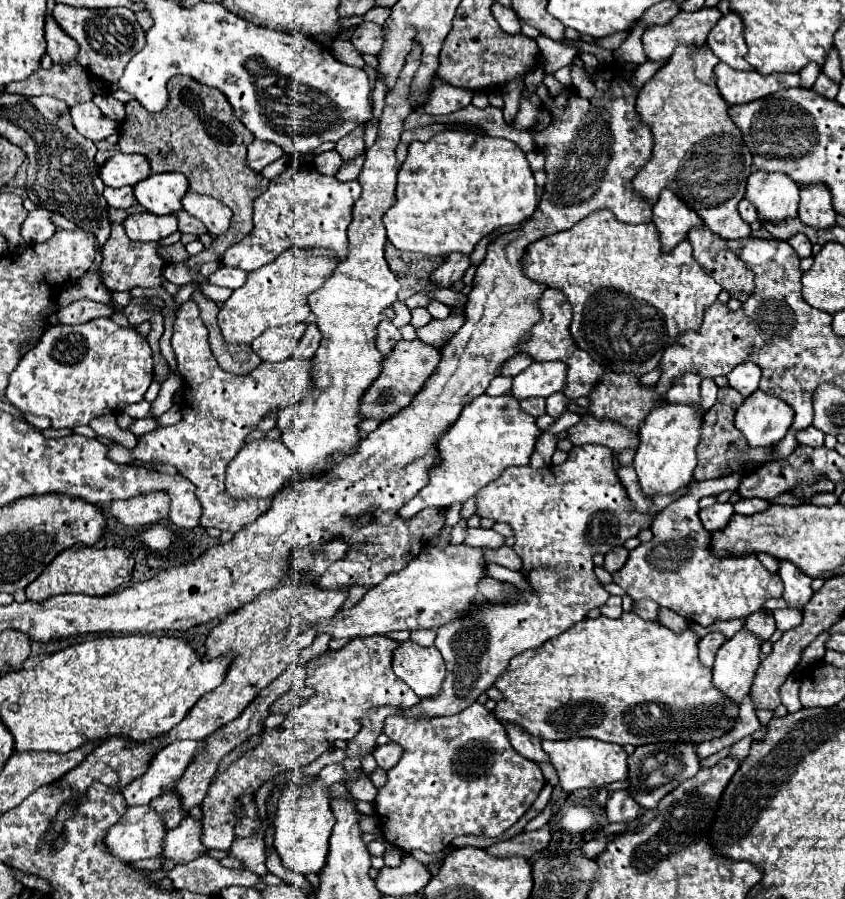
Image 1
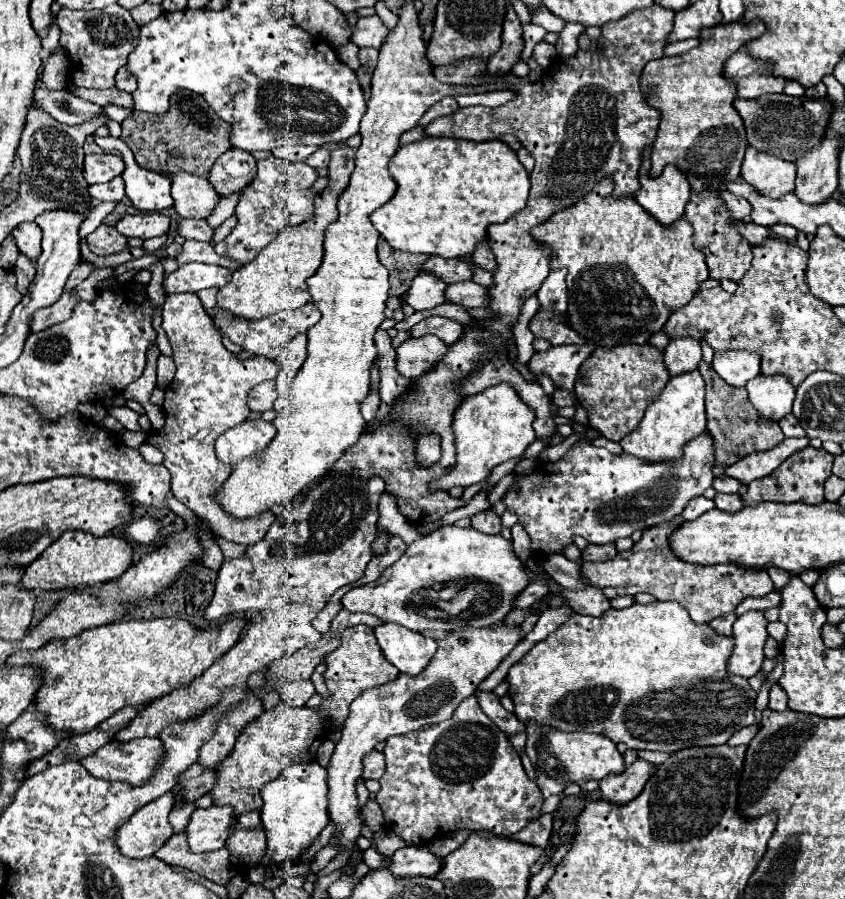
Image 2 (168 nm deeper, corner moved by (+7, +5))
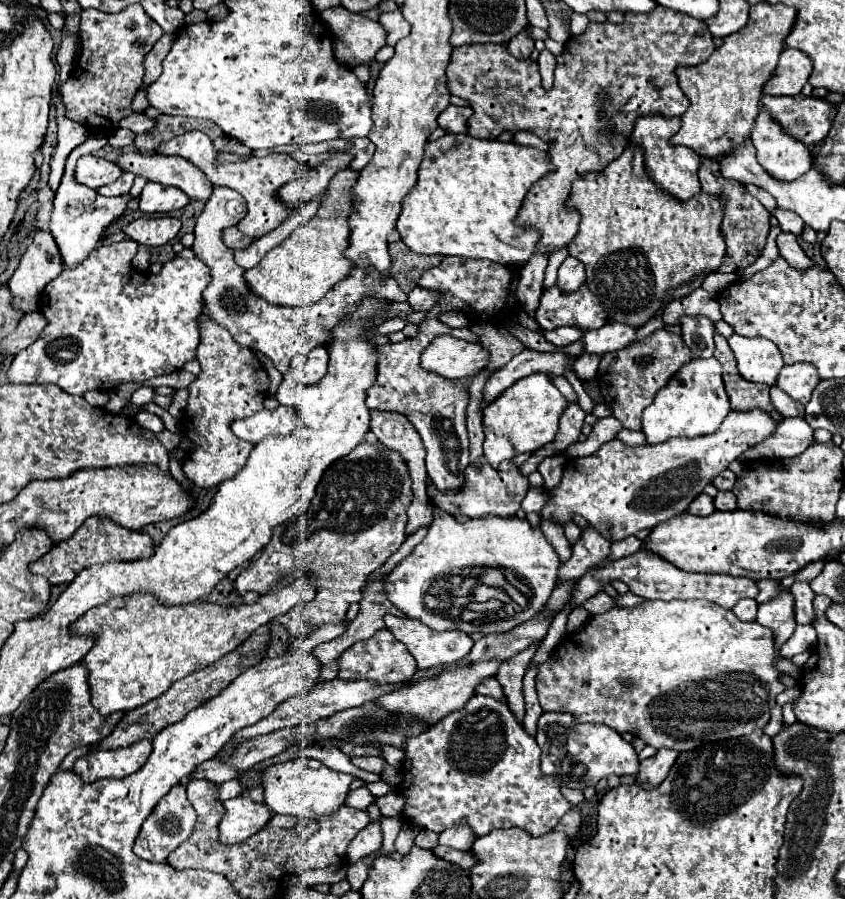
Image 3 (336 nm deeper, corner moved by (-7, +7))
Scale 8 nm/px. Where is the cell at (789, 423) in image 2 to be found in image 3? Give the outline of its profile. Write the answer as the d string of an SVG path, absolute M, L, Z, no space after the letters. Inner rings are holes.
M772 387L772 389L770 389L770 397L774 399L774 395L778 395L778 399L780 399L782 405L784 405L784 409L780 411L784 417L792 417L792 415L796 415L796 411L798 411L798 417L804 417L804 407L802 407L800 403L794 403L784 391L778 391L778 387Z

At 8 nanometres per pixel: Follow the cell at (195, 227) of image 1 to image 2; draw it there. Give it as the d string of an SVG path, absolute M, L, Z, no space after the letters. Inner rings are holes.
M182 219L178 225L178 233L186 239L196 239L196 241L208 241L212 243L212 233L214 229L200 219Z

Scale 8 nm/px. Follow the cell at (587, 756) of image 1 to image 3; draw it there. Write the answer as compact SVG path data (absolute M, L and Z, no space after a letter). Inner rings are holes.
M542 713L538 719L536 743L542 749L542 773L554 777L560 787L584 789L596 785L602 777L638 773L638 755L622 735L606 725L578 725L568 713Z

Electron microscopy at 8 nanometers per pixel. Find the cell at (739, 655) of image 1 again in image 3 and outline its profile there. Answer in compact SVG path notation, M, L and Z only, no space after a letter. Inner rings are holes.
M788 589L782 591L778 599L758 605L756 621L774 631L774 649L780 649L784 641L794 633L794 599Z

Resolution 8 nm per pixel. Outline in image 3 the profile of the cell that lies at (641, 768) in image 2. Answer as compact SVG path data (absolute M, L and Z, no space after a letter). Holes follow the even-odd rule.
M660 749L654 757L640 761L640 771L636 775L636 781L642 787L658 787L666 779L666 775L668 775L670 767L674 765L676 757L678 757L676 751Z

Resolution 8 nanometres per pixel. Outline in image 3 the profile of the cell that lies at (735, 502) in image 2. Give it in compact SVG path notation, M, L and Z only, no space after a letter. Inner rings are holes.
M728 491L728 493L718 493L716 497L714 497L714 505L716 505L716 509L720 509L720 511L734 511L734 509L738 509L738 503L736 503L736 495L732 493L732 491Z

